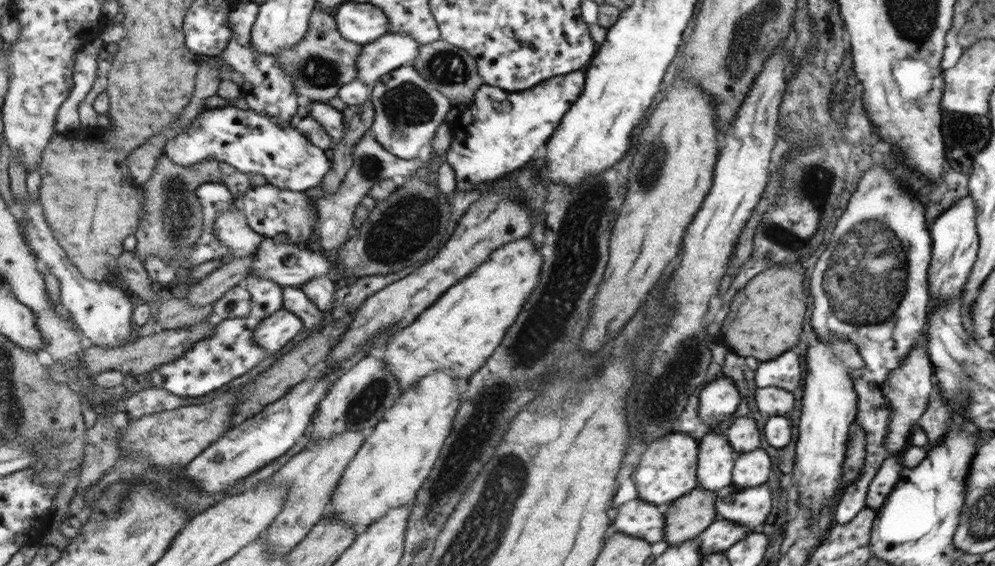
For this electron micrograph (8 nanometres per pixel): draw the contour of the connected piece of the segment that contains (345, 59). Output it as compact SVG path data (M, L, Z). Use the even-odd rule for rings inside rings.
M315 10L310 14L308 33L295 43L291 48L281 49L275 54L276 61L285 69L301 96L307 96L310 100L324 102L338 97L341 88L355 81L356 60L363 50L361 44L355 44L347 40L337 26L337 21L331 12Z

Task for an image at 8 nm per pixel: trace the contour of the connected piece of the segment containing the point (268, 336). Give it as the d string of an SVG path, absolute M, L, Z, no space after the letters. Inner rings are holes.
M283 308L263 320L254 334L254 342L273 355L287 346L289 340L293 340L303 327L305 326L300 316Z

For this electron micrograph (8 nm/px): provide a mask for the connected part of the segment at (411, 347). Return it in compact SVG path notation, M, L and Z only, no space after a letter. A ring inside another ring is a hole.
M524 237L505 243L503 247L496 248L488 256L487 261L465 275L455 286L449 287L431 307L420 312L411 324L401 331L395 331L386 342L386 351L381 360L387 372L398 380L401 394L405 389L412 387L413 383L434 371L451 372L453 377L467 378L469 374L479 370L480 366L485 364L487 357L499 346L505 330L514 323L527 297L536 288L540 280L542 262L542 256L537 254L529 238Z

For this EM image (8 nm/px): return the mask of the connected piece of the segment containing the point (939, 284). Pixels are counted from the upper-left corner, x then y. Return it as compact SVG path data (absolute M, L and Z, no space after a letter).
M967 195L960 198L949 210L942 212L933 222L931 266L928 270L928 308L936 306L941 300L957 298L961 286L968 282L972 272L975 252L979 252L979 234L976 228L976 207Z

